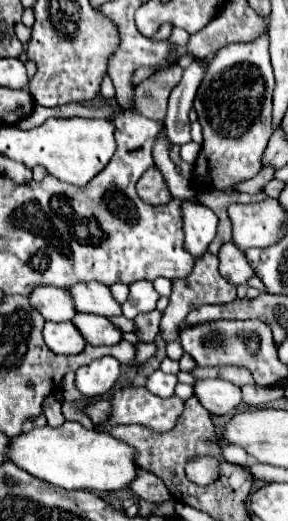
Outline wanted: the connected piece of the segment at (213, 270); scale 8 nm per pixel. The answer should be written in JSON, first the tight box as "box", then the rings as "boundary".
{"box":[160,252,236,342],"boundary":[[[206,252],[206,256],[202,256],[202,260],[196,260],[194,270],[188,278],[182,280],[172,280],[172,294],[170,294],[170,304],[162,314],[162,322],[160,322],[160,336],[164,342],[176,340],[178,338],[178,328],[182,326],[182,320],[186,320],[186,316],[194,310],[200,308],[204,304],[228,304],[236,298],[236,286],[230,284],[226,278],[222,278],[222,274],[218,272],[218,256],[212,252]]]}

